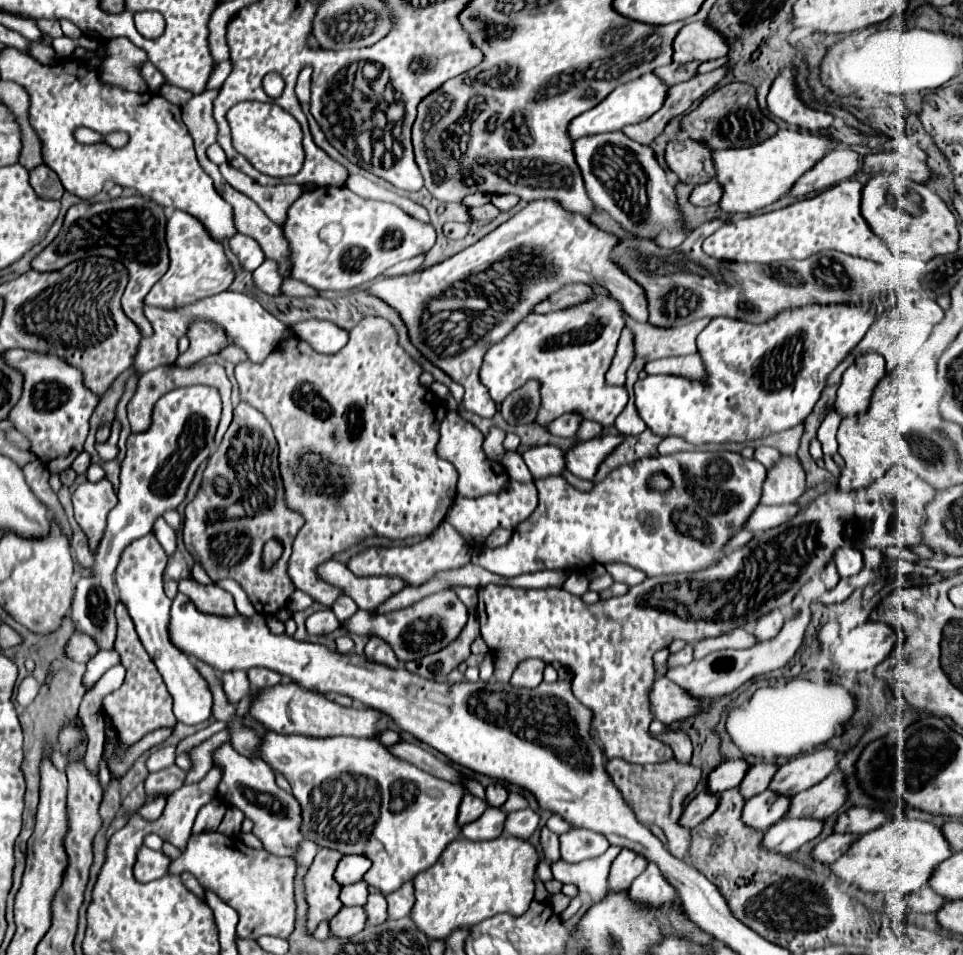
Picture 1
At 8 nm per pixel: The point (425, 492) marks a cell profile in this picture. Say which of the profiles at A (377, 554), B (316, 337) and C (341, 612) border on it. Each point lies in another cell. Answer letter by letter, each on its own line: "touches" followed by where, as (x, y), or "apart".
A: touches (434, 529)
B: touches (318, 351)
C: touches (336, 599)

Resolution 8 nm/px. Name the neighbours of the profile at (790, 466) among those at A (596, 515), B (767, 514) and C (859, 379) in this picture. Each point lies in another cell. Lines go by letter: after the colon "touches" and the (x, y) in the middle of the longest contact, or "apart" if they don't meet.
A: touches (762, 486)
B: touches (777, 504)
C: apart

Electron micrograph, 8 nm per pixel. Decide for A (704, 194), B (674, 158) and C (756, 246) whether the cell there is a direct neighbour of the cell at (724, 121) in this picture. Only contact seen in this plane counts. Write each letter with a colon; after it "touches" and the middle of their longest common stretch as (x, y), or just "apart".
A: apart
B: touches (699, 141)
C: apart

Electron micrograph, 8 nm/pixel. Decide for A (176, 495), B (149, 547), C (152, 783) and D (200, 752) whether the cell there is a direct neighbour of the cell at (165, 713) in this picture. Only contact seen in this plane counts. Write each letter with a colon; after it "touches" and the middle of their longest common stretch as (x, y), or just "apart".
A: touches (116, 624)
B: touches (151, 658)
C: apart
D: apart

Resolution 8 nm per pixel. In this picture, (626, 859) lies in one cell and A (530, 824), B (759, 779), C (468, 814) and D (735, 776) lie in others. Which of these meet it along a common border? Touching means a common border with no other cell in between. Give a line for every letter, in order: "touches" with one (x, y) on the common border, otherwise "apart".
A: apart
B: apart
C: apart
D: apart

